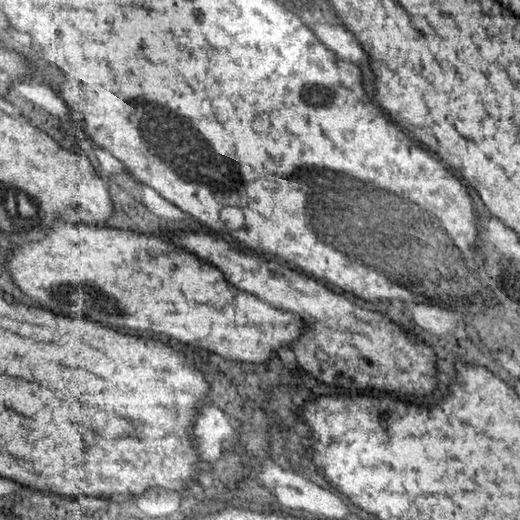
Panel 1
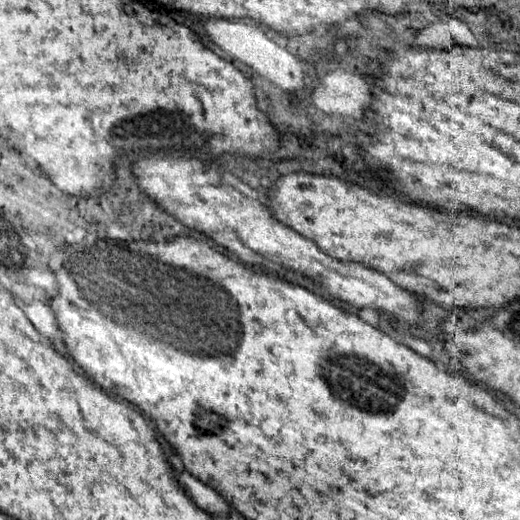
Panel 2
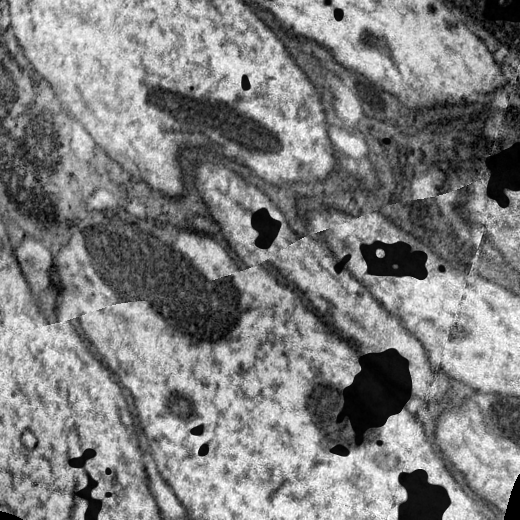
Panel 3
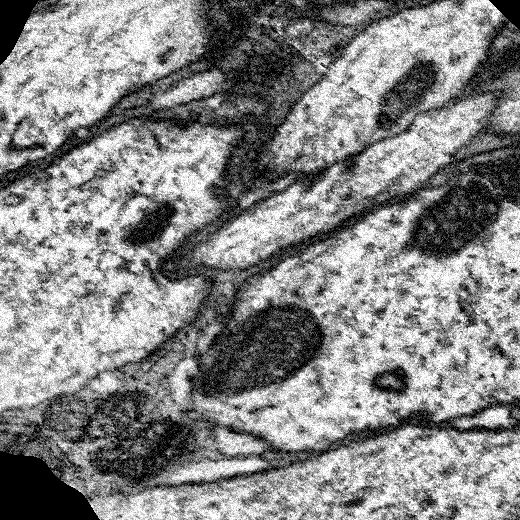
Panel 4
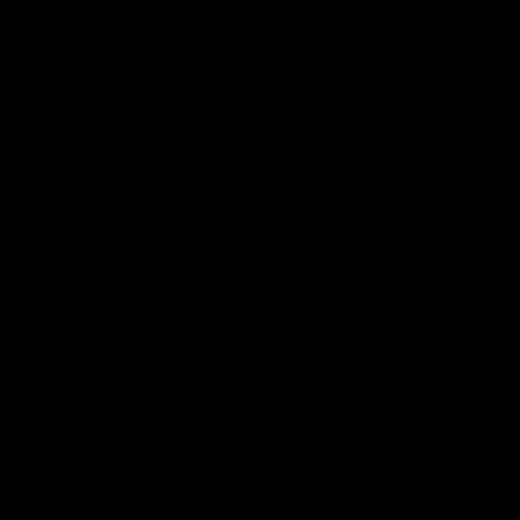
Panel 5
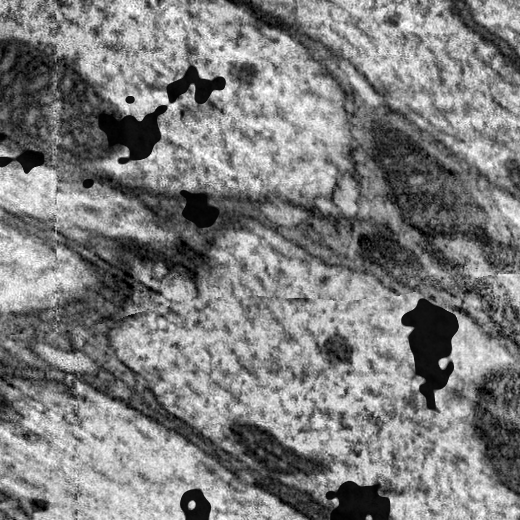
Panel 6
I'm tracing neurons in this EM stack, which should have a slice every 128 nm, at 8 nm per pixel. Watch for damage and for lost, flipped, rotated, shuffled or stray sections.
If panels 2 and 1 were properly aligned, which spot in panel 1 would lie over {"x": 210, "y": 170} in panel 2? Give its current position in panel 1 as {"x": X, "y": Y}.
{"x": 321, "y": 358}

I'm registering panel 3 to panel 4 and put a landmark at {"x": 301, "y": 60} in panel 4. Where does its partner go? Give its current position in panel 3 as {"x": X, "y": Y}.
{"x": 473, "y": 237}

